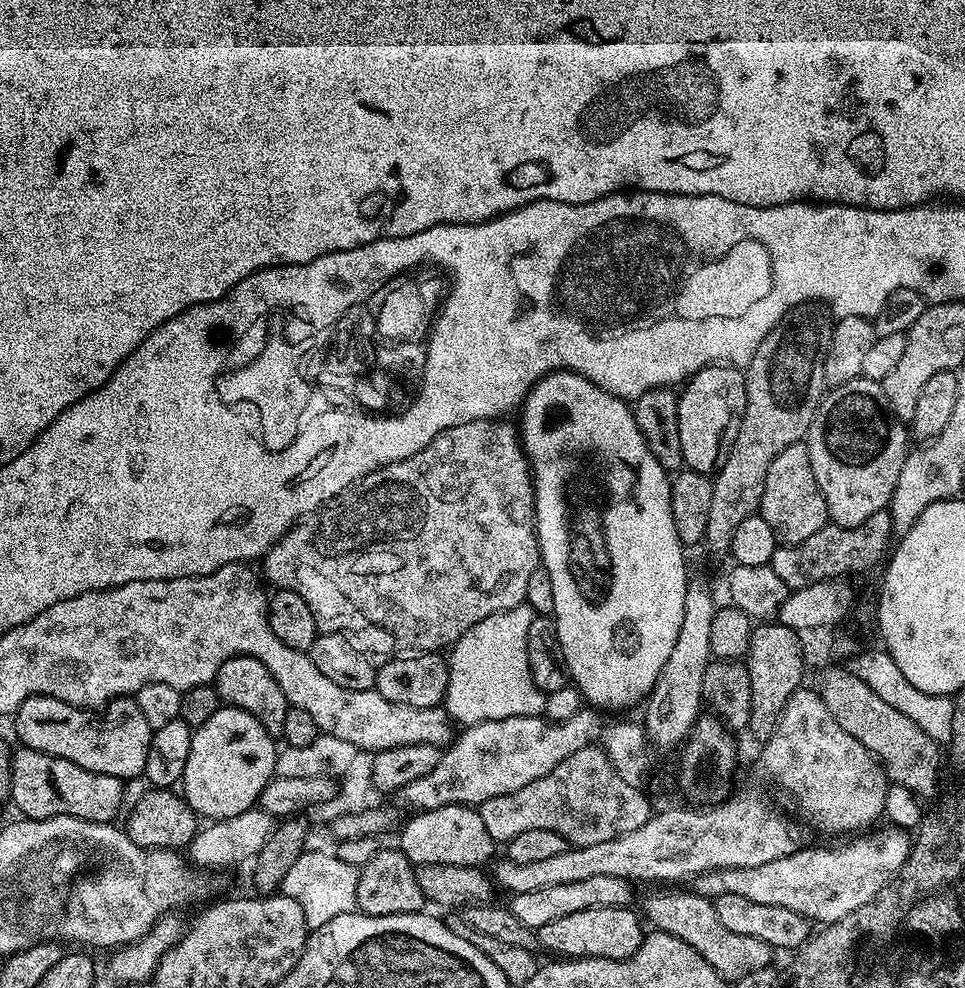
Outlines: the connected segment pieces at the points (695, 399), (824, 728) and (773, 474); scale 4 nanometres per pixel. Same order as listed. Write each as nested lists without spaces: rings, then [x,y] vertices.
[[[711,364],[709,368],[695,372],[683,385],[678,402],[678,439],[682,442],[685,469],[715,474],[726,462],[734,438],[738,438],[738,426],[742,426],[742,414],[746,410],[744,378],[745,373],[739,367]]]
[[[802,686],[790,698],[790,702],[786,702],[786,706],[780,715],[778,726],[774,730],[774,734],[768,740],[763,741],[760,752],[760,768],[764,771],[764,776],[768,780],[773,780],[778,787],[784,792],[789,792],[796,799],[796,804],[800,807],[800,812],[817,828],[820,832],[852,832],[848,834],[856,834],[861,830],[868,830],[877,823],[876,819],[884,816],[884,806],[886,804],[886,794],[888,793],[888,785],[890,783],[884,774],[883,767],[879,760],[872,753],[866,750],[866,746],[862,746],[862,742],[858,742],[856,738],[850,738],[850,734],[846,734],[846,730],[842,730],[842,726],[838,726],[838,722],[834,722],[834,718],[830,714],[830,710],[826,710],[826,706],[822,702],[819,691],[808,689],[808,686]]]
[[[807,443],[786,446],[786,450],[782,450],[782,454],[778,454],[774,462],[770,462],[770,470],[766,470],[766,486],[762,486],[758,515],[766,518],[766,523],[770,530],[774,530],[774,538],[780,546],[806,542],[806,538],[818,534],[818,530],[829,523],[826,498],[822,498],[818,478],[814,478]]]

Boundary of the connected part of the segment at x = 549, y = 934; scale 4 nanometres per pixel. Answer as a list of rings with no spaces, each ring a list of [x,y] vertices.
[[[631,907],[626,908],[591,908],[578,910],[578,914],[566,914],[566,918],[557,918],[555,922],[546,922],[546,926],[538,929],[538,944],[541,949],[556,952],[560,958],[583,958],[597,956],[611,960],[625,960],[640,949],[646,935],[640,929],[642,920],[632,913]]]

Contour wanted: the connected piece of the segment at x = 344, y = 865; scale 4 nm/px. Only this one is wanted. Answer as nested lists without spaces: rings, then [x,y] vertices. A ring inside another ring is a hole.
[[[305,850],[286,870],[286,878],[282,878],[280,892],[294,898],[298,906],[302,906],[302,914],[306,918],[309,929],[326,926],[330,918],[338,918],[338,914],[357,911],[356,894],[358,892],[358,878],[360,869],[350,866],[350,862],[342,862],[331,851],[312,852]]]

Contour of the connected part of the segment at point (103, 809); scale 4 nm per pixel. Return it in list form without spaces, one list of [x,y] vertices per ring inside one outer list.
[[[20,746],[12,753],[12,798],[11,803],[21,817],[30,820],[45,820],[55,816],[69,816],[79,820],[89,820],[99,824],[111,824],[117,818],[120,807],[124,804],[125,781],[114,778],[110,774],[94,774],[82,766],[74,766],[74,762],[66,762],[66,758],[54,758],[50,754],[42,754],[38,750]]]

